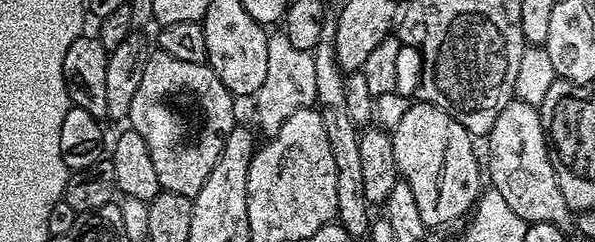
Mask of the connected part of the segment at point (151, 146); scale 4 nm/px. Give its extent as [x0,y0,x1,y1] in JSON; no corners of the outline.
[128,50,236,197]

